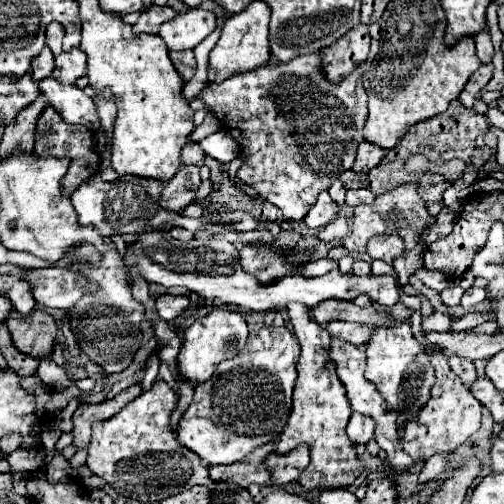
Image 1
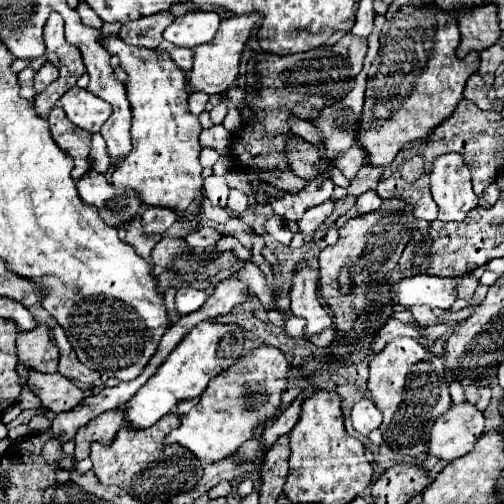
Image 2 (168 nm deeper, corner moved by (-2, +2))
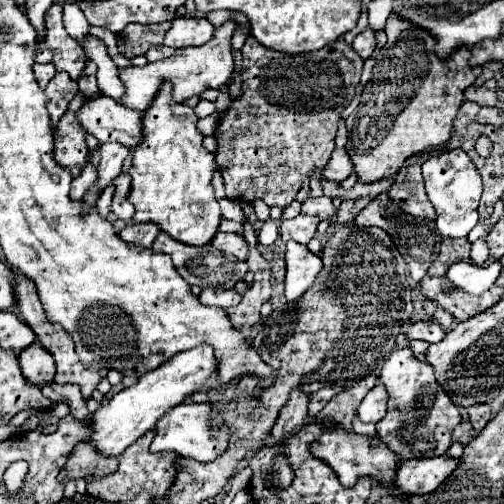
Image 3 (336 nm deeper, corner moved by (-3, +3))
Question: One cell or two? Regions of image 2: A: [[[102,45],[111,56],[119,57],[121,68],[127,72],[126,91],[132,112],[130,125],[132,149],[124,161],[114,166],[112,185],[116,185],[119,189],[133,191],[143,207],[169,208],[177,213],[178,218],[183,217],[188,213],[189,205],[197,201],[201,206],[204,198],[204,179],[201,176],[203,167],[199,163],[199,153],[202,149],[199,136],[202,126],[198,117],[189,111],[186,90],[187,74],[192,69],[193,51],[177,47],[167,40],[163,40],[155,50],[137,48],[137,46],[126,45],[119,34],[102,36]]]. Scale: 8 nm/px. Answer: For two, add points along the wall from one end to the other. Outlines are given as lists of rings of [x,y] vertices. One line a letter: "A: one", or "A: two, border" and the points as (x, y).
A: two, border (153, 50), (160, 54), (164, 53), (180, 69), (187, 73)

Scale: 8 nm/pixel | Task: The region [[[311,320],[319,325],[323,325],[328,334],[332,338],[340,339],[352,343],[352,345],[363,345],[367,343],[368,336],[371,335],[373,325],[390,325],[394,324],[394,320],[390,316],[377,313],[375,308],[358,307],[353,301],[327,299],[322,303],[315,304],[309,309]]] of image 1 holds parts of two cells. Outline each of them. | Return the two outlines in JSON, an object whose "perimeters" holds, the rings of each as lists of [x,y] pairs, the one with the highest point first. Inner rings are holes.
{"perimeters":[[[[327,299],[309,309],[311,320],[324,325],[332,320],[356,322],[365,325],[390,325],[394,320],[390,316],[377,313],[375,308],[358,307],[353,301]]],[[[332,320],[323,325],[332,338],[352,343],[352,345],[363,345],[367,343],[371,335],[373,325],[365,325],[356,322]]]]}

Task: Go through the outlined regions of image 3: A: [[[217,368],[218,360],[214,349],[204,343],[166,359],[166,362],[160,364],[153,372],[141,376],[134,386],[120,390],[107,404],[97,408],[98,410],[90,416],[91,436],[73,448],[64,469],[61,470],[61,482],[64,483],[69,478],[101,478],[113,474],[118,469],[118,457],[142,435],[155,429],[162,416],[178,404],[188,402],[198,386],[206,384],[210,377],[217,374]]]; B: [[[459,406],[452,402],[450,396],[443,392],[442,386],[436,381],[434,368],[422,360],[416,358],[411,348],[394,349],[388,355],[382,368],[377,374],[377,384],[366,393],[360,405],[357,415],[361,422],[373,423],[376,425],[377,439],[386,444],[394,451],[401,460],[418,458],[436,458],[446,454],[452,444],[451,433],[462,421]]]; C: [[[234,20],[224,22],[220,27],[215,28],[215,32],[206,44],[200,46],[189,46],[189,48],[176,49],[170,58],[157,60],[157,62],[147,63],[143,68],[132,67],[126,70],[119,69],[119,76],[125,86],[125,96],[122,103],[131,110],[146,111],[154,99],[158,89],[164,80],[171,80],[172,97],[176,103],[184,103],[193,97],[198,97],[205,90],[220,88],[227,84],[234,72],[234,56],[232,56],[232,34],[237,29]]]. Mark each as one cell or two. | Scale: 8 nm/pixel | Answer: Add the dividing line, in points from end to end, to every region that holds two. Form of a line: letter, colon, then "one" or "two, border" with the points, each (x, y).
A: two, border (88, 439), (102, 454), (117, 458)
B: two, border (377, 383), (387, 393), (387, 400), (385, 414), (376, 424)
C: one

